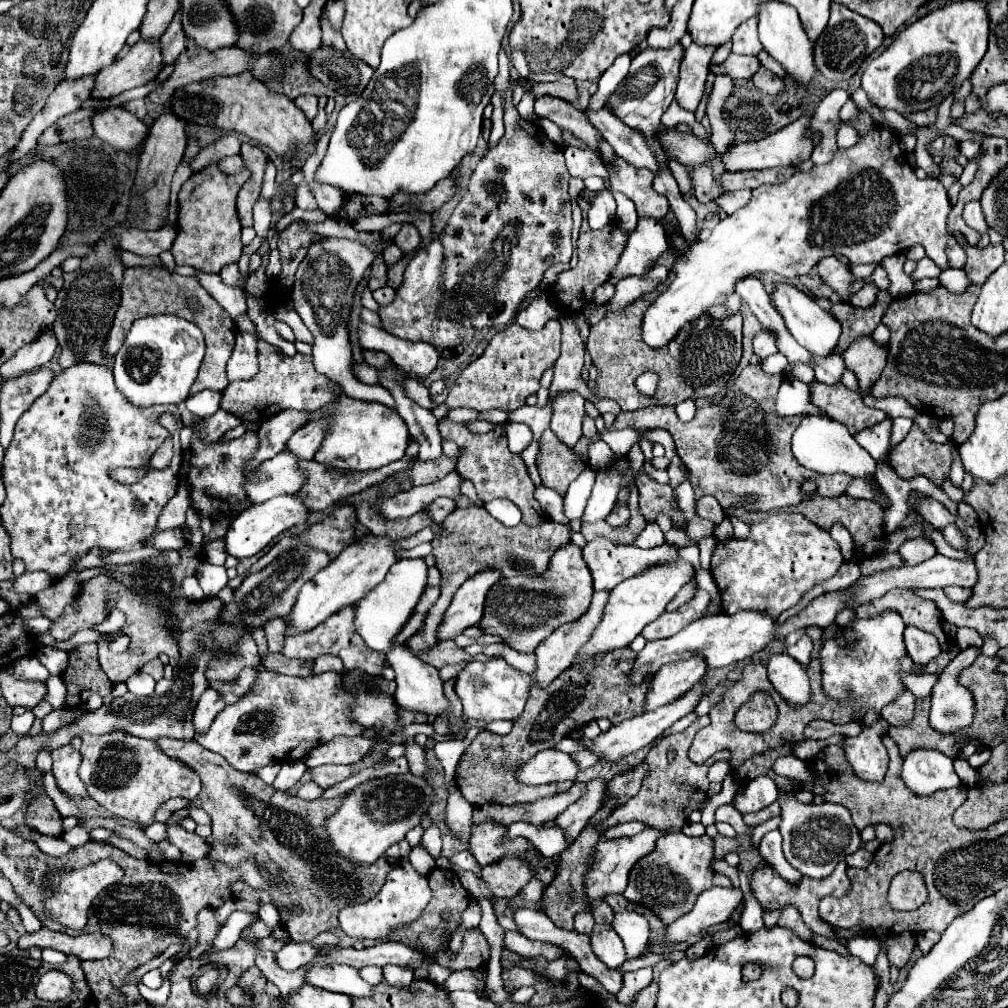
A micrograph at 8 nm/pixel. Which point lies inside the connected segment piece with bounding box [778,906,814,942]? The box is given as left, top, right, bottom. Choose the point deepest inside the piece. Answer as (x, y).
(790, 919)

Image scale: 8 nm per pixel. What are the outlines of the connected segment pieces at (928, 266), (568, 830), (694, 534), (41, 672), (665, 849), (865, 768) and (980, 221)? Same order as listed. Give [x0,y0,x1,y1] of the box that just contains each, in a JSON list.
[[910,258,940,282],[554,780,606,842],[686,518,716,544],[14,655,50,682],[624,830,732,924],[844,718,888,780],[962,200,988,234]]

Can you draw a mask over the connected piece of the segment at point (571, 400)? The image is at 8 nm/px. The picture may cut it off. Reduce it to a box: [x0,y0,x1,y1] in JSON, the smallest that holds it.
[550,394,586,446]

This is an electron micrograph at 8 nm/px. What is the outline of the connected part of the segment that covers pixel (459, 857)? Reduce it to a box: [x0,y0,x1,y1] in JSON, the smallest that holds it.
[452,852,482,876]

